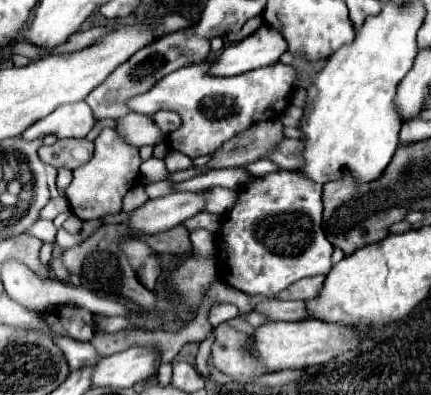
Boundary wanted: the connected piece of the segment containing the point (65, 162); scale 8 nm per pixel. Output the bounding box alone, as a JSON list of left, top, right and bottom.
[38,138,92,168]

